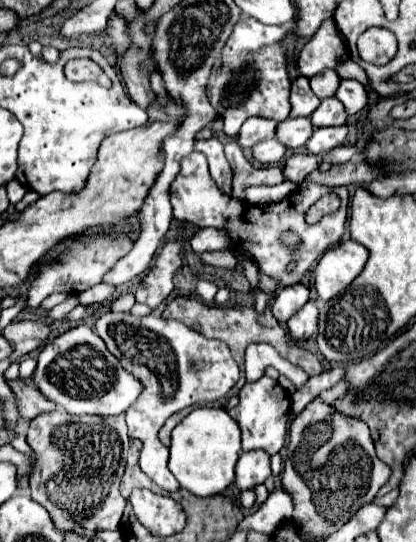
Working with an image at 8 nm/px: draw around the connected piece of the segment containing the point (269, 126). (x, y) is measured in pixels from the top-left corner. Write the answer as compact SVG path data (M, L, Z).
M252 117L244 123L240 131L240 147L252 147L264 139L272 139L276 135L276 121L264 119L264 117Z

